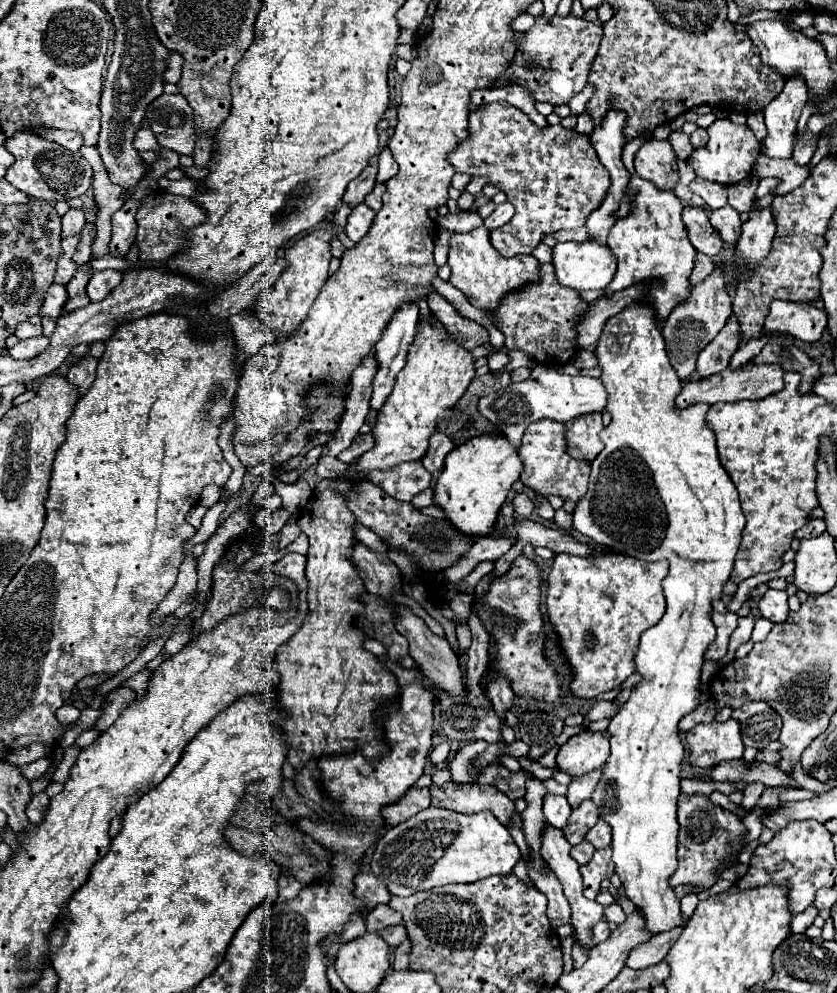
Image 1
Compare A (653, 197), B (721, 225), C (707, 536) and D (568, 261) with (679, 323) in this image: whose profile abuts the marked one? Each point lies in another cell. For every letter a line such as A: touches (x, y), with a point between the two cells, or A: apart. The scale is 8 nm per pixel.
A: touches (669, 312)
B: apart
C: touches (668, 355)
D: apart

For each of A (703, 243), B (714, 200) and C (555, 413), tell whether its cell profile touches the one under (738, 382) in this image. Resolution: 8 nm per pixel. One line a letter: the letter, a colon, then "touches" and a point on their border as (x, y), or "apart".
A: apart
B: apart
C: apart

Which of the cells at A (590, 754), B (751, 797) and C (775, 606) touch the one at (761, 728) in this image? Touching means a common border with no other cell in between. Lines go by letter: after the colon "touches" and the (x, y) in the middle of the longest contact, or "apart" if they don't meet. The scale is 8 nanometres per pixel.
A: apart
B: apart
C: apart

